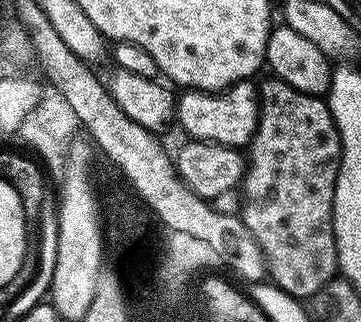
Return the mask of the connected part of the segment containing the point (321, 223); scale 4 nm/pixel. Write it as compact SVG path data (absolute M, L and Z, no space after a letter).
M271 75L268 78L268 81L260 80L257 85L259 122L245 153L241 218L261 247L270 280L293 298L310 299L337 273L339 253L335 250L333 210L343 144L333 115L322 96L297 91L297 87L289 87L289 83L280 77Z

